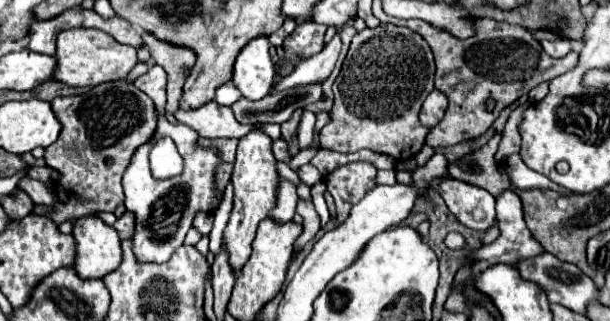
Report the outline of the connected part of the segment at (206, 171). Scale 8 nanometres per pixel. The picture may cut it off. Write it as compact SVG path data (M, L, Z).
M154 65L148 73L140 75L134 85L142 89L156 105L158 125L154 135L170 135L184 159L184 171L172 179L152 179L152 171L148 167L148 151L150 143L136 149L122 185L126 195L126 209L136 215L136 233L134 233L134 253L140 261L164 263L170 259L176 247L184 243L188 229L192 227L192 219L200 211L214 213L222 203L222 191L216 191L216 167L222 163L222 155L218 147L202 147L198 143L198 133L182 123L168 123L165 118L167 74L159 65Z

